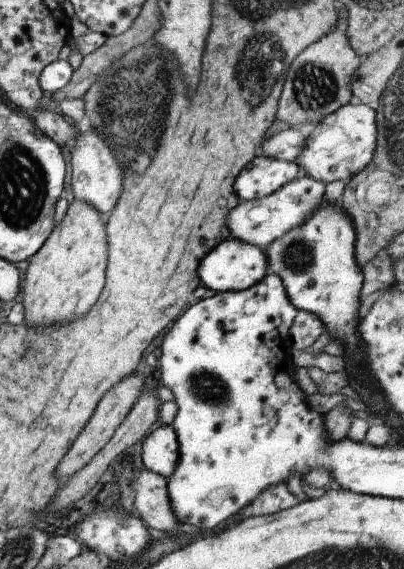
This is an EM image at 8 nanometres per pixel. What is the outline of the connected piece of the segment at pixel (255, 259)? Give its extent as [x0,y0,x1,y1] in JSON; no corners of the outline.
[199,237,268,292]

